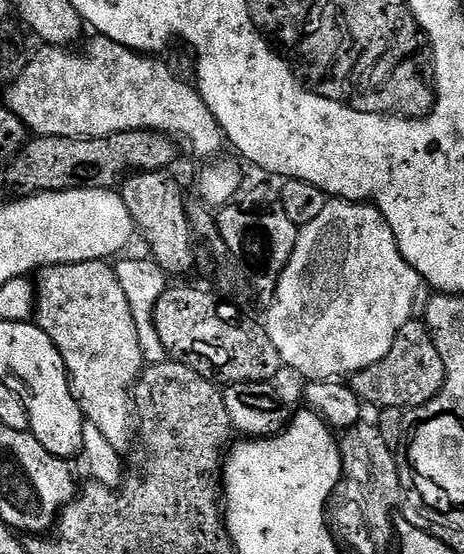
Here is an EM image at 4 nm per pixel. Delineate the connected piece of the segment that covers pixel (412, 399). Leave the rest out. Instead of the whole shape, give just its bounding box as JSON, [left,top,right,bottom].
[349,318,446,410]

